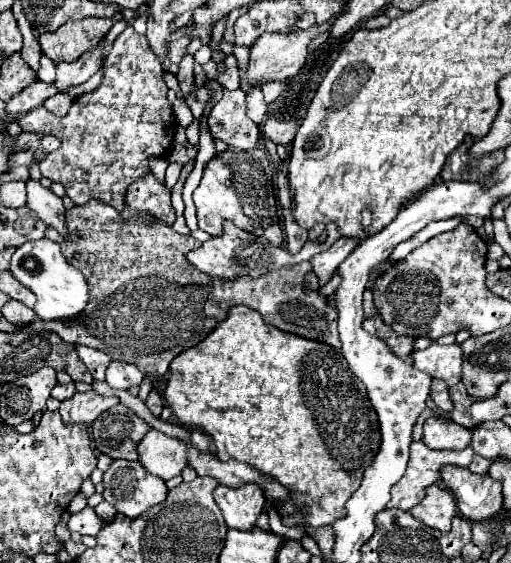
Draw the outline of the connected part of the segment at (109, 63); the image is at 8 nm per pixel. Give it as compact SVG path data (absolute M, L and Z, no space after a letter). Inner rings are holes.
M127 27L115 39L103 63L101 85L91 93L79 95L65 117L57 117L45 107L35 107L19 119L19 125L27 133L53 135L61 141L61 147L41 161L43 177L61 183L75 205L101 199L117 211L125 209L125 193L135 177L143 177L149 171L147 157L165 155L177 129L167 101L163 65L151 51L147 37L137 35L133 27Z

